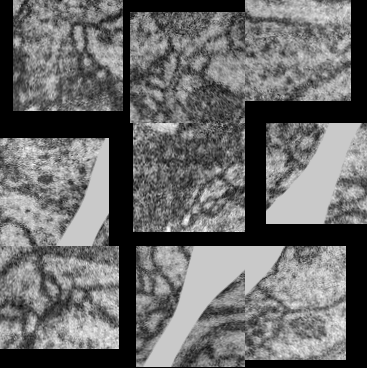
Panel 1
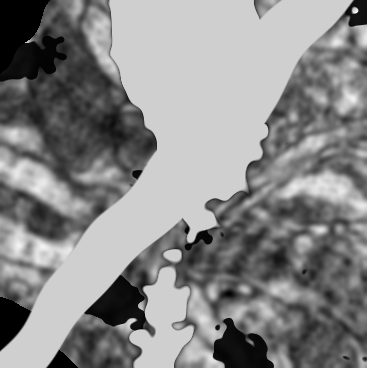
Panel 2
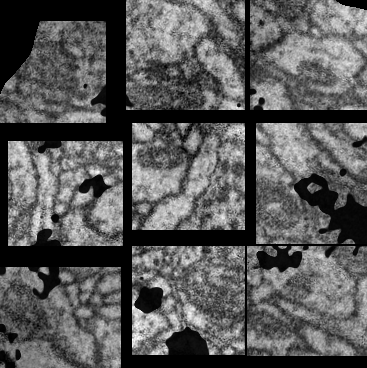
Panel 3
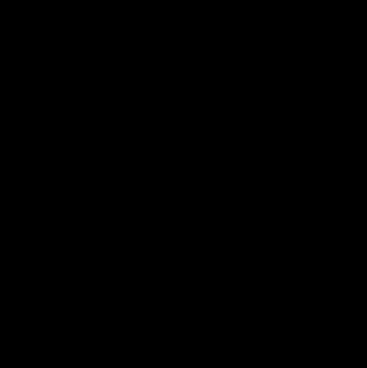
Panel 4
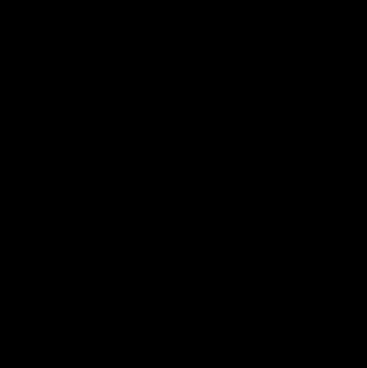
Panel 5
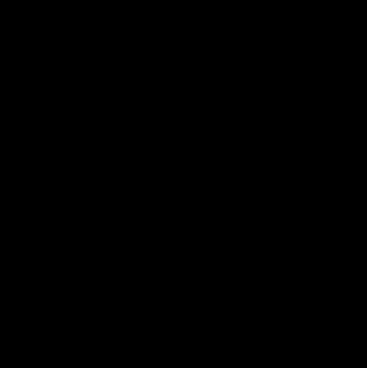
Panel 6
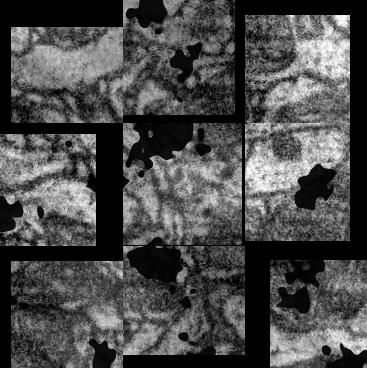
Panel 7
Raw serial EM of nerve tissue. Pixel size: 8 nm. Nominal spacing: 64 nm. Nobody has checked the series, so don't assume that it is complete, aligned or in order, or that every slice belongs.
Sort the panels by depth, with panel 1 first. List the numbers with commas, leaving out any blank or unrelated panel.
1, 3, 2, 7

